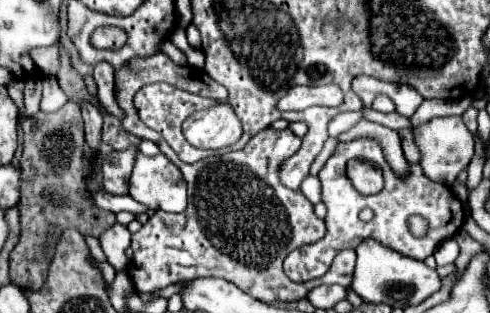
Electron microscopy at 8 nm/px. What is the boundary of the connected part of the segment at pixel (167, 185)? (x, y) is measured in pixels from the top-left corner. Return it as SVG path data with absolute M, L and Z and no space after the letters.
M141 152L135 156L135 166L133 166L133 174L129 180L129 194L133 198L137 198L137 202L143 202L145 206L149 206L151 210L163 210L163 212L183 212L187 208L187 186L183 180L181 170L177 170L177 166L165 156L143 156Z

